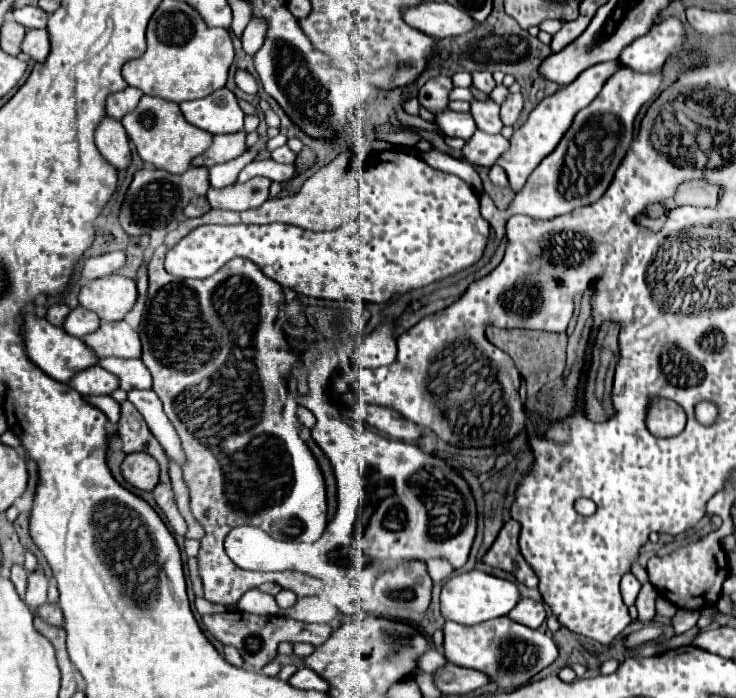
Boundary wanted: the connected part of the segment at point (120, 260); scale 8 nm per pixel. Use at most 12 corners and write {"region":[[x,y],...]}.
{"region":[[124,251],[84,259],[80,275],[96,279],[118,271]]}

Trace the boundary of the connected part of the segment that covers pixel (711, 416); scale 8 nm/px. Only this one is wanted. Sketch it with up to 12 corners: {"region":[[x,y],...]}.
{"region":[[700,403],[696,417],[700,423],[716,419],[716,407],[712,403]]}

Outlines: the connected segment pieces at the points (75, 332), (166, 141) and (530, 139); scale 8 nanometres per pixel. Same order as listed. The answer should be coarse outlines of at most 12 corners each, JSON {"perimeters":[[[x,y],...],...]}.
{"perimeters":[[[72,309],[62,329],[80,337],[100,327],[98,315],[84,309]],[[144,95],[122,125],[144,165],[184,173],[212,135]],[[618,61],[588,67],[542,99],[496,165],[514,191],[550,155]]]}

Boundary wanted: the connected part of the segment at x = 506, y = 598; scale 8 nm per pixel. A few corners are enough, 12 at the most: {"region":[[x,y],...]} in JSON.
{"region":[[474,569],[446,581],[440,613],[462,625],[508,615],[514,583]]}

